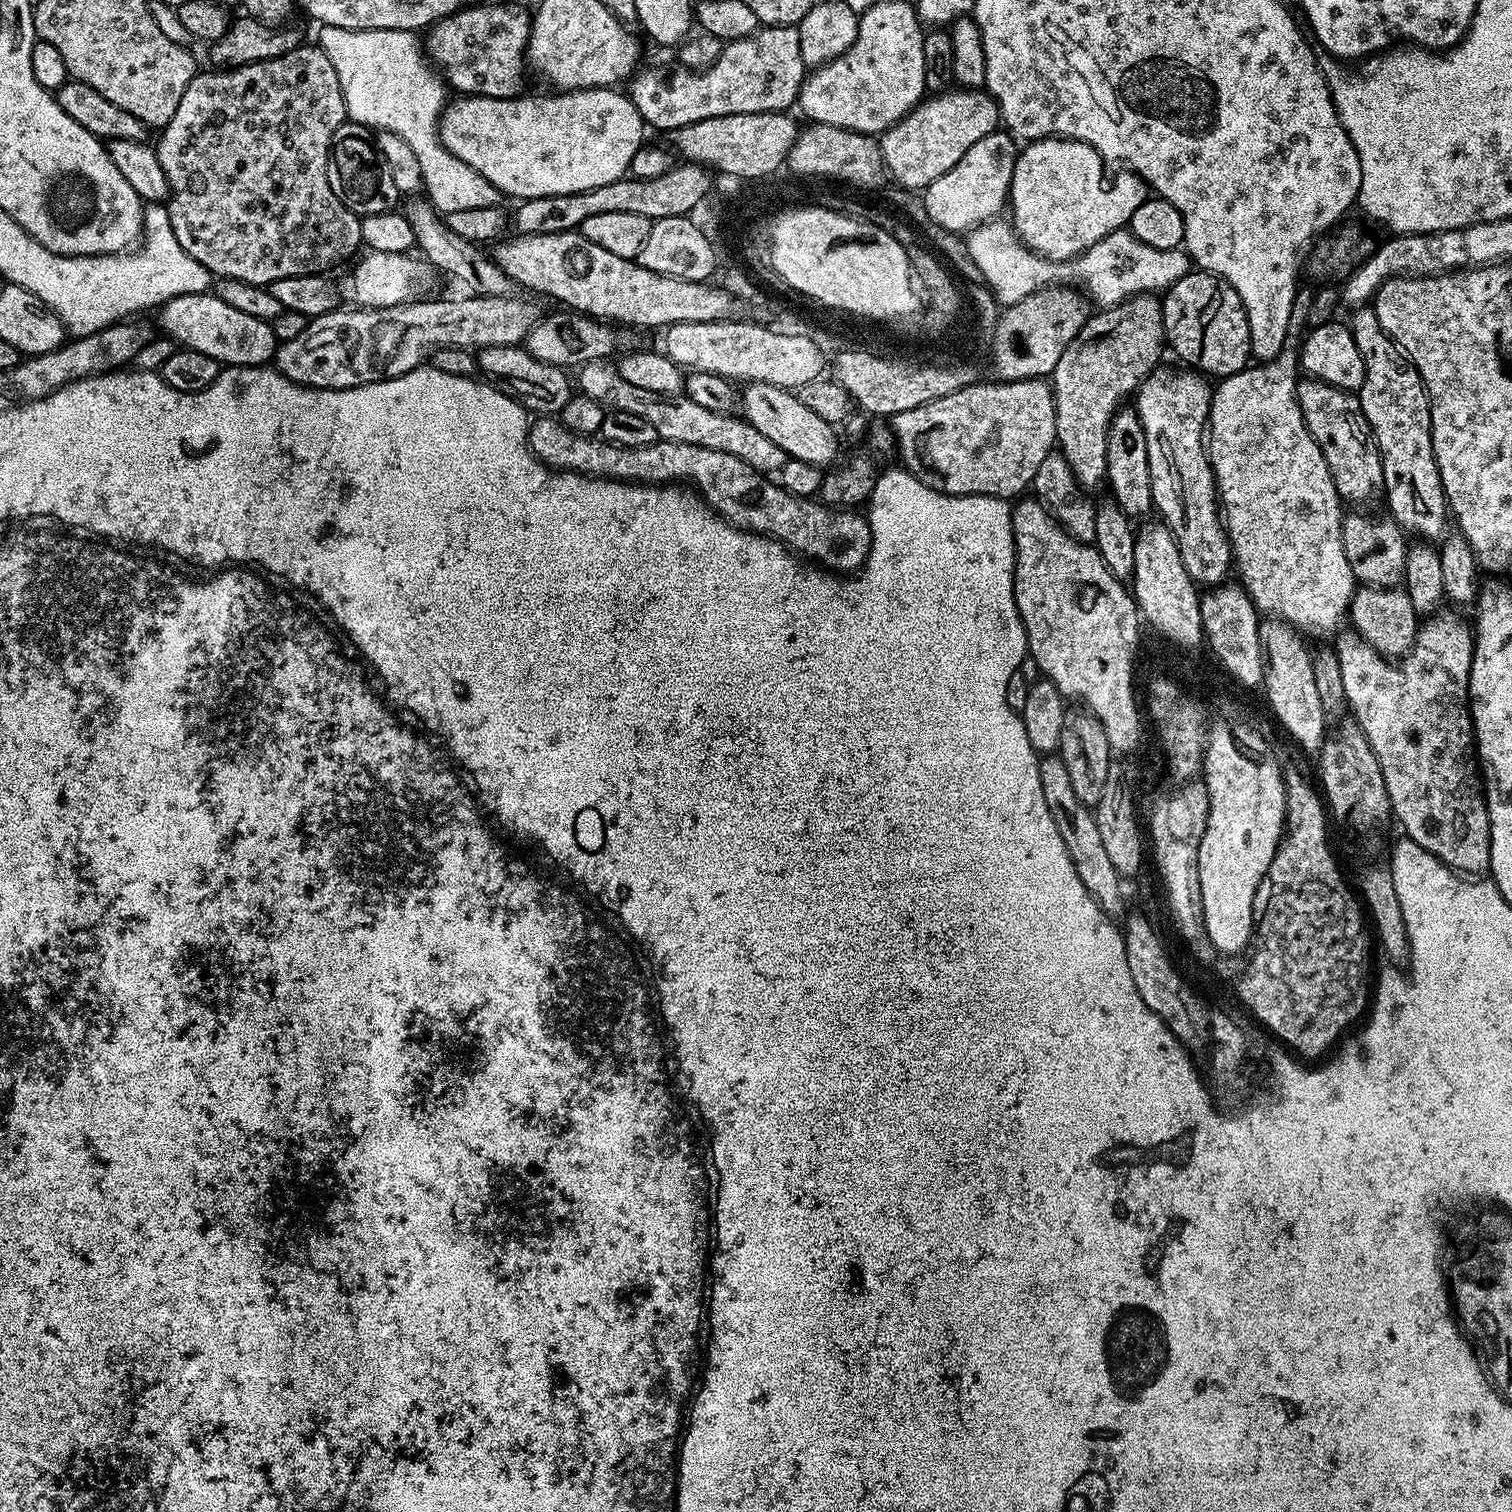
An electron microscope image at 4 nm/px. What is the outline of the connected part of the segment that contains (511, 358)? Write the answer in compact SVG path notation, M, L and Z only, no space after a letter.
M519 344L482 348L475 353L475 358L477 369L485 372L489 381L495 382L501 392L508 393L529 413L558 414L574 395L573 381L572 384L568 381L569 373L565 369L534 358L527 347Z

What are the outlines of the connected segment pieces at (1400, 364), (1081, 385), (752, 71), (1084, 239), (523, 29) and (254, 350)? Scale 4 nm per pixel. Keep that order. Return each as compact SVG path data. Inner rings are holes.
M1357 307L1351 314L1350 327L1364 363L1364 381L1358 395L1372 427L1372 436L1380 448L1384 475L1382 492L1385 497L1388 495L1391 519L1405 533L1412 535L1413 532L1413 537L1428 542L1439 541L1449 527L1450 509L1444 499L1442 478L1434 458L1428 391L1412 361L1388 337L1386 330L1382 330L1375 307Z
M1156 294L1132 296L1120 304L1105 307L1104 312L1093 311L1088 321L1078 330L1074 342L1062 350L1058 366L1054 366L1050 377L1052 397L1056 403L1056 444L1060 455L1064 456L1074 470L1074 478L1081 488L1091 490L1105 483L1108 475L1106 466L1106 434L1112 415L1124 400L1133 395L1140 383L1161 363L1160 355L1166 352L1164 334L1164 305Z
M786 24L764 26L753 36L727 41L721 47L719 56L708 68L693 70L683 66L675 67L648 68L645 72L637 71L631 77L626 92L645 125L652 127L653 124L656 128L671 130L715 116L750 114L751 112L782 112L791 109L791 104L793 107L797 103L800 86L806 79L802 50L798 46L798 27Z
M1048 136L1044 140L1034 140L1025 143L1019 149L1016 165L1014 166L1014 174L1012 175L1012 191L1010 193L1010 212L1012 208L1013 216L1010 217L1010 223L1019 238L1033 252L1037 252L1045 260L1070 260L1085 252L1090 246L1094 246L1094 242L1098 242L1102 238L1106 238L1111 232L1117 232L1119 228L1125 227L1131 221L1134 210L1138 210L1138 206L1142 206L1142 202L1149 199L1150 189L1141 176L1137 176L1131 170L1120 170L1116 177L1113 178L1112 184L1104 185L1104 167L1106 161L1103 156L1098 154L1098 150L1094 150L1094 146L1090 146L1086 142L1078 142L1077 140L1066 140L1063 136Z
M476 4L465 6L458 12L438 20L427 29L426 48L436 55L434 64L449 85L457 88L457 93L490 98L515 98L525 91L524 68L528 51L530 31L530 12L524 8L515 8L512 4Z
M189 290L184 296L175 296L173 300L164 301L159 309L159 331L165 337L176 341L177 345L187 346L202 354L210 354L210 358L219 360L224 366L264 366L276 355L278 341L271 323L267 320L250 318L250 314L242 314L242 310L234 310L234 306L226 306L222 298L209 294L204 290Z

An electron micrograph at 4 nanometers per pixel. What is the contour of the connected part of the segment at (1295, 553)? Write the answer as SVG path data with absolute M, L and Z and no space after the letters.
M1285 350L1275 360L1256 362L1242 369L1241 372L1235 372L1223 377L1217 383L1220 385L1215 385L1212 388L1212 409L1208 411L1206 428L1206 451L1208 460L1212 464L1212 472L1216 475L1218 507L1222 513L1224 531L1228 533L1228 541L1232 544L1234 568L1235 571L1240 571L1239 583L1252 599L1257 612L1271 614L1273 617L1281 620L1287 620L1293 628L1307 634L1309 637L1312 635L1312 638L1328 638L1341 627L1339 624L1343 620L1345 623L1346 617L1350 612L1352 593L1356 591L1358 581L1352 575L1350 562L1346 562L1346 550L1342 546L1342 526L1344 525L1346 508L1340 499L1338 490L1334 486L1334 478L1330 474L1330 466L1326 466L1326 458L1322 454L1318 442L1314 442L1310 430L1306 430L1306 422L1302 418L1302 410L1296 401L1296 385L1298 383L1296 372L1298 373L1297 353Z

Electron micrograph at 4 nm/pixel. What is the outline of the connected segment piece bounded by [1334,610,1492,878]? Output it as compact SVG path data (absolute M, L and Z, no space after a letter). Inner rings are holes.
M1445 610L1436 611L1417 627L1416 641L1412 643L1411 650L1395 662L1379 656L1355 630L1347 631L1341 631L1334 640L1345 698L1351 715L1366 734L1382 766L1382 778L1392 803L1392 815L1397 821L1400 819L1404 827L1403 835L1418 842L1418 846L1437 856L1457 873L1472 878L1487 873L1492 845L1488 801L1484 799L1482 769L1474 747L1468 698L1473 631L1469 625L1467 628L1462 617Z

